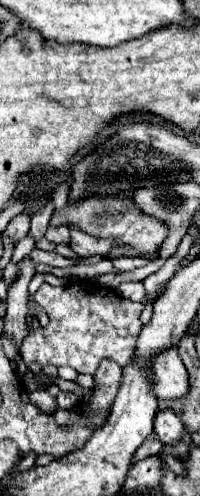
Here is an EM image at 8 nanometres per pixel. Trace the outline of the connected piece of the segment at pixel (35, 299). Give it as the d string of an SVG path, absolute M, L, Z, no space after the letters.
M78 280L70 282L66 286L52 286L44 282L34 296L28 296L28 314L34 314L32 304L42 308L46 316L50 318L48 326L30 330L30 334L24 338L20 354L24 364L30 366L38 364L44 366L72 366L80 374L96 374L96 368L100 360L110 358L118 362L120 368L126 368L134 362L136 354L136 338L138 338L138 320L140 312L146 308L148 302L154 302L162 292L166 284L162 284L154 294L148 294L146 302L132 302L124 300L116 290L102 288L100 284L92 280Z

